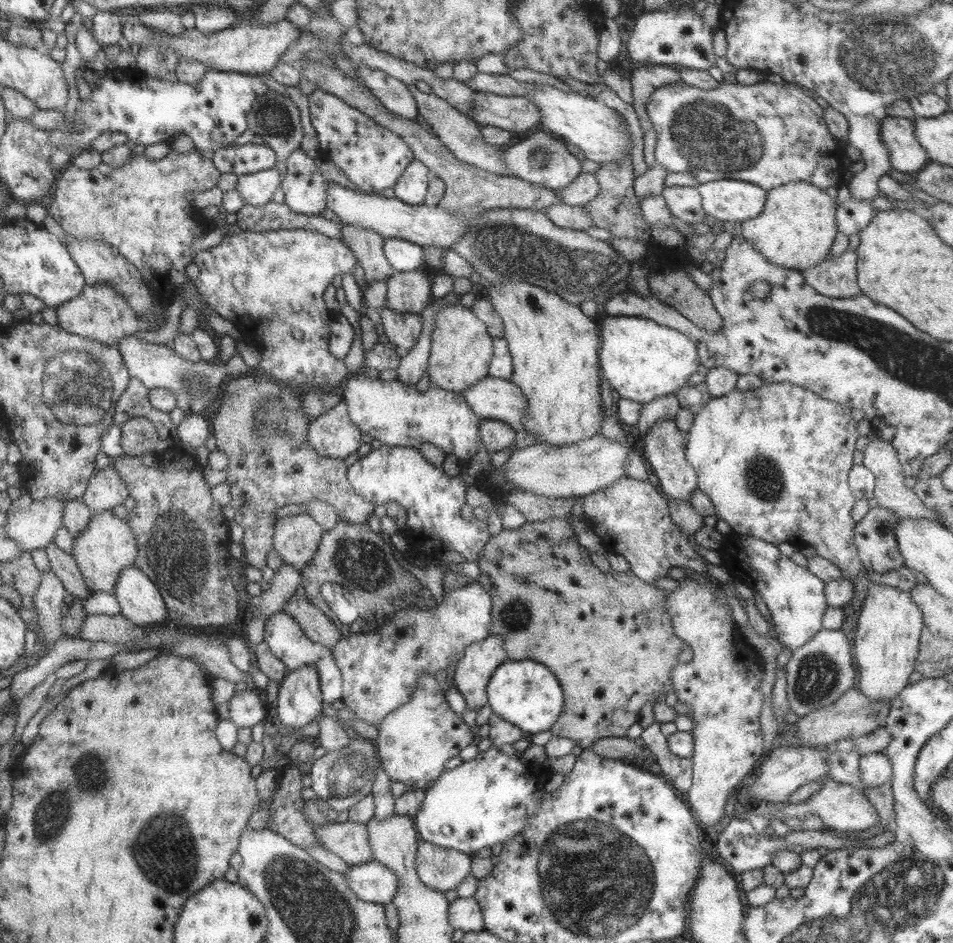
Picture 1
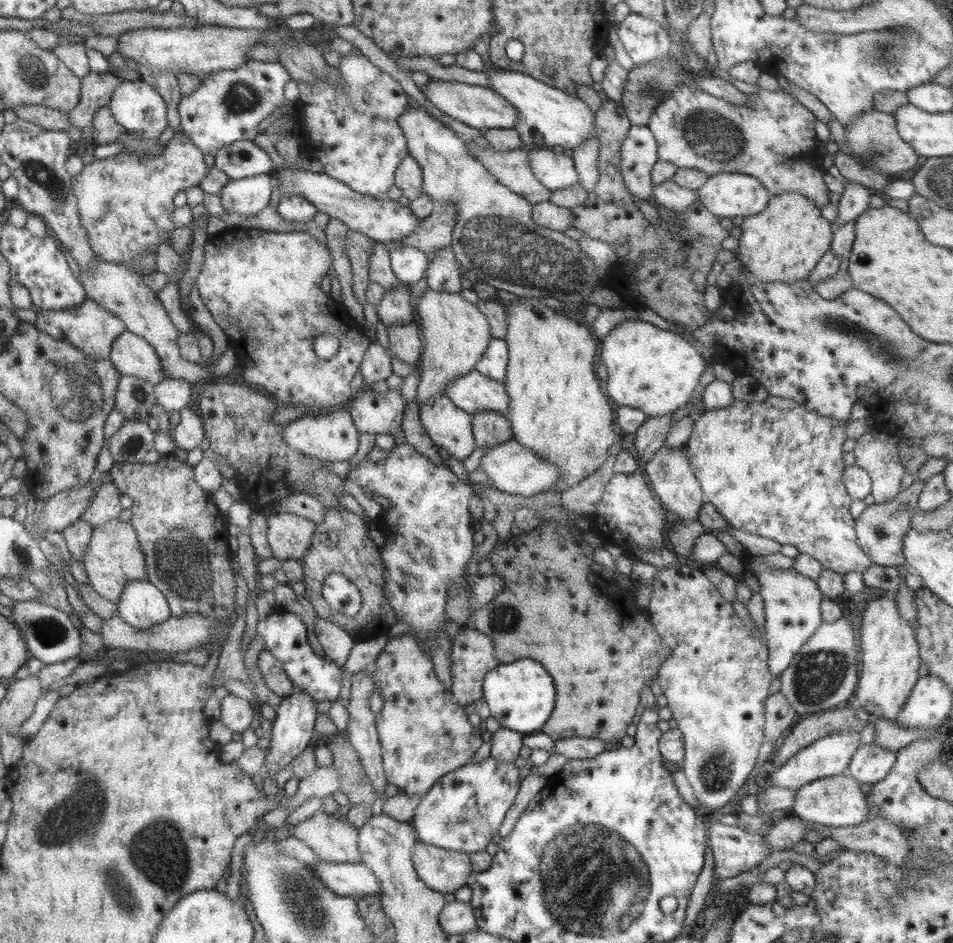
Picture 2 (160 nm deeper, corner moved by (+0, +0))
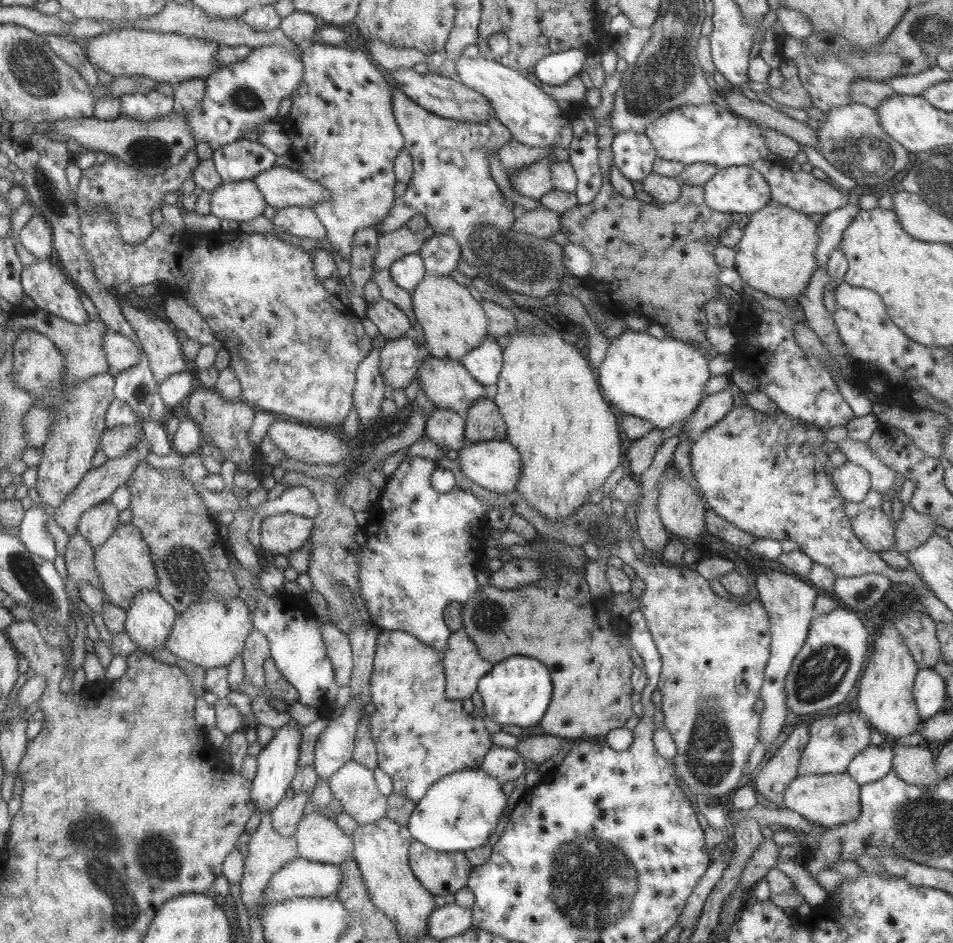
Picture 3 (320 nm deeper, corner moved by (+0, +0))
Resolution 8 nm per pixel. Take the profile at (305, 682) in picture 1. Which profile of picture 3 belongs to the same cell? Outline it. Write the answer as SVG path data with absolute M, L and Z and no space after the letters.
M293 719L274 731L273 739L258 754L257 774L252 781L252 798L256 800L256 811L264 814L283 803L286 792L294 782L299 770L299 744L302 743L300 726Z

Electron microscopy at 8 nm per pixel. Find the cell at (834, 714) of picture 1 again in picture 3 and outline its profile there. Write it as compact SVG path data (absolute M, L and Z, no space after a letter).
M806 720L797 724L787 740L772 754L772 758L765 762L764 768L748 779L756 785L756 792L760 792L768 802L782 804L786 788L798 777L801 754L810 738L810 723L810 720Z

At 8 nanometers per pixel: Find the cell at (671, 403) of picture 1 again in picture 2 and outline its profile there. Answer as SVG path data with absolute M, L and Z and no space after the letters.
M672 415L648 416L634 434L634 444L640 462L648 462L665 445L672 426Z

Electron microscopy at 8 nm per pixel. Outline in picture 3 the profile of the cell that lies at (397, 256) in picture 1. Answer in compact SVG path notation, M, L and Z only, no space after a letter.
M419 253L401 256L388 269L394 283L410 293L416 290L426 273L422 257Z

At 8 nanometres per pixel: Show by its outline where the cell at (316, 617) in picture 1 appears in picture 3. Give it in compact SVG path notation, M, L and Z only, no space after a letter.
M320 623L320 628L326 641L328 656L332 659L332 664L335 664L337 683L340 686L349 686L354 670L350 637L332 623Z

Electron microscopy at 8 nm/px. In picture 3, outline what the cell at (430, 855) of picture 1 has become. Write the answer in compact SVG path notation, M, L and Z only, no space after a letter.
M418 841L409 849L414 876L434 895L455 895L466 883L472 864L462 852L437 852Z

